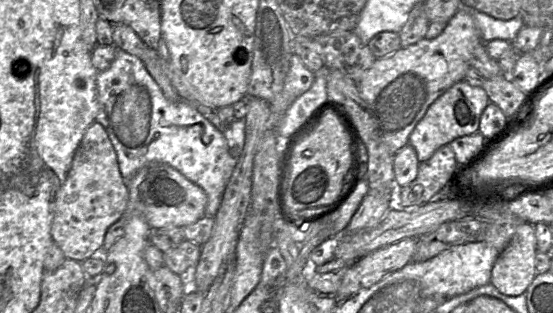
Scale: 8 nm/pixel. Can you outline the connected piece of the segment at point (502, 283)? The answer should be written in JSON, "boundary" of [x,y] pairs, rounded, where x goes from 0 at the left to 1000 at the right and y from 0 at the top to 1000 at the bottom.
{"boundary":[[[946,706],[935,725],[922,776],[897,827],[886,904],[917,946],[948,939],[971,875],[969,802],[966,719]]]}

